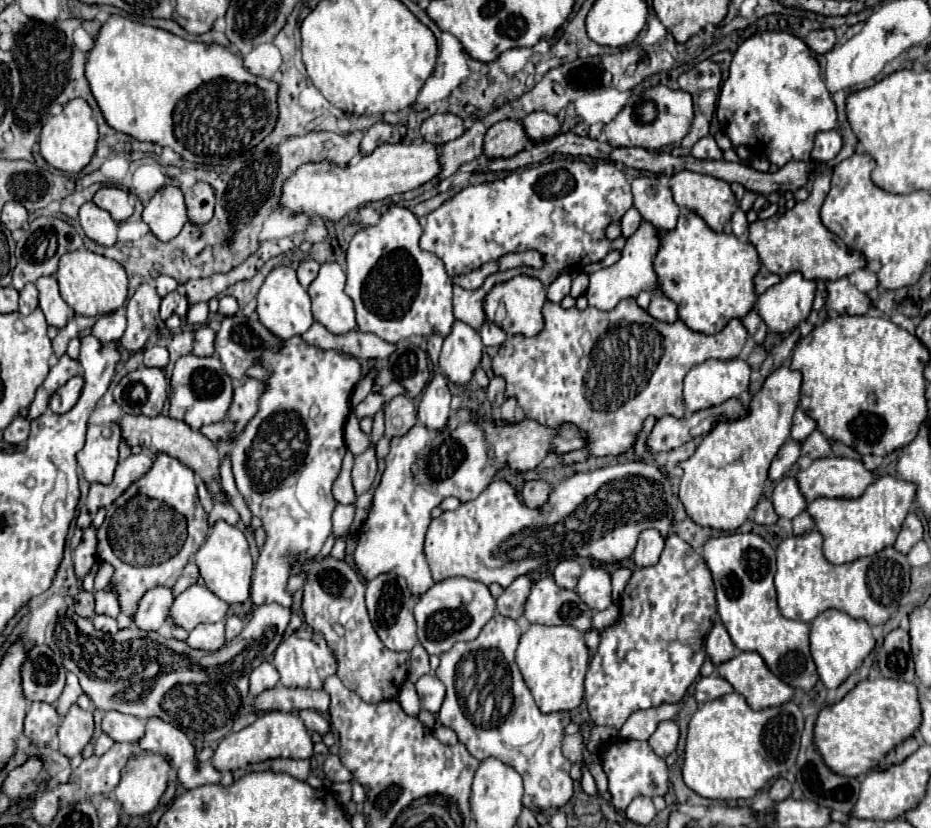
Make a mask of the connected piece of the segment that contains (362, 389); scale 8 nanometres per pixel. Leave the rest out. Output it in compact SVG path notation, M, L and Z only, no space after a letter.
M371 371L365 379L361 379L361 383L357 385L357 389L355 389L355 393L353 393L353 397L351 397L351 405L355 407L355 405L359 405L359 401L363 399L363 397L367 397L369 395L369 387L373 387L373 377L375 377L375 371Z

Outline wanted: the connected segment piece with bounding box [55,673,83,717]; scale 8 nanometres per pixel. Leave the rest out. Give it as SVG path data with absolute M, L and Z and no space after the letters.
M67 673L65 689L63 689L63 693L61 693L61 697L57 699L57 705L55 705L57 707L57 713L63 717L69 711L69 707L79 699L79 695L83 695L83 689L81 689L81 685L77 681L77 675Z

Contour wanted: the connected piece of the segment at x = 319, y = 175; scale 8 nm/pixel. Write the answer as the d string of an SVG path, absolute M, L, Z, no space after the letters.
M427 141L421 143L395 143L381 145L371 155L361 157L355 165L339 167L331 161L307 163L295 171L283 185L281 205L293 209L295 213L321 215L329 221L339 221L351 209L359 209L361 205L381 201L395 193L405 193L423 183L431 181L439 175L439 147Z

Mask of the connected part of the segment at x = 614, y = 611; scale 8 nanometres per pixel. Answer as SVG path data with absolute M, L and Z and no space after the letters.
M615 601L611 607L607 607L605 611L599 611L599 613L595 613L593 615L593 627L597 629L597 631L603 631L605 627L609 627L609 625L613 625L615 621L619 619L619 603Z

